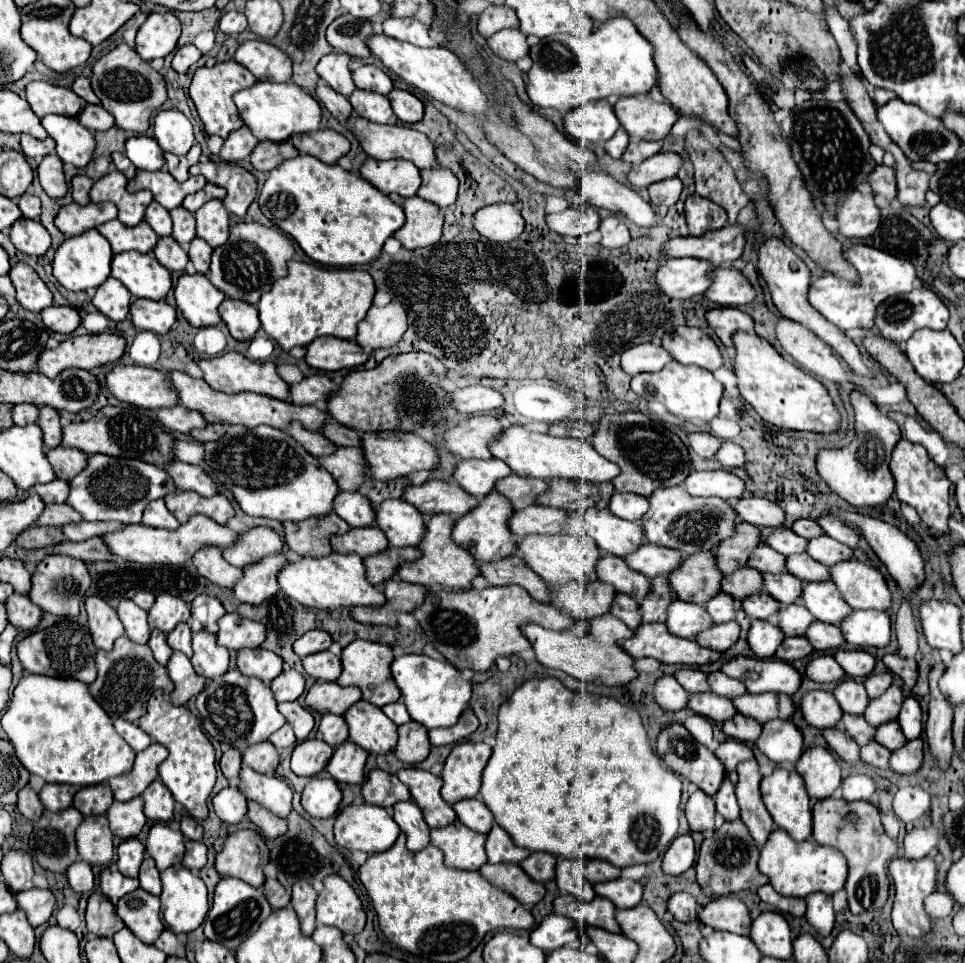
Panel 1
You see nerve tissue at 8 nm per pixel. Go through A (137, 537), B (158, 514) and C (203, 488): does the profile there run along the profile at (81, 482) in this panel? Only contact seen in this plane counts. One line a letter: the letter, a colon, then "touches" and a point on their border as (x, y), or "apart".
A: touches (133, 523)
B: touches (146, 506)
C: touches (170, 477)

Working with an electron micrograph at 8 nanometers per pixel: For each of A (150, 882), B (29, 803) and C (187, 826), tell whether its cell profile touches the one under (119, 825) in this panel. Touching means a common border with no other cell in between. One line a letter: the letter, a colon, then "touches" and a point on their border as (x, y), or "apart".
A: apart
B: apart
C: apart

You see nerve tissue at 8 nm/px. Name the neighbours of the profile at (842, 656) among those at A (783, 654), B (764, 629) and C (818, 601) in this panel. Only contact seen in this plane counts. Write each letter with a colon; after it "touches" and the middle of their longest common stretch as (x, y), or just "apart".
A: apart
B: apart
C: apart

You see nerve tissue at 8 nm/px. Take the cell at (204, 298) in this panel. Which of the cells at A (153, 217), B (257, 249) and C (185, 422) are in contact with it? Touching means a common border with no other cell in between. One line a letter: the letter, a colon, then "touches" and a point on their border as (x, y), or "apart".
A: apart
B: touches (216, 286)
C: apart

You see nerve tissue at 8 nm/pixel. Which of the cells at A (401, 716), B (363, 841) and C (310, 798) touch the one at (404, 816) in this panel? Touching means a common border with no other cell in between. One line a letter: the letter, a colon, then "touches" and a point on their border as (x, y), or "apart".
A: apart
B: touches (395, 821)
C: apart

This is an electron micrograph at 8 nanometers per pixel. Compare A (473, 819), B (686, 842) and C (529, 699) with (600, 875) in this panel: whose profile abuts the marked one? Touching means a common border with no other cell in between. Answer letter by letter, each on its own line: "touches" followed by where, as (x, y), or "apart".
A: apart
B: apart
C: touches (610, 863)

